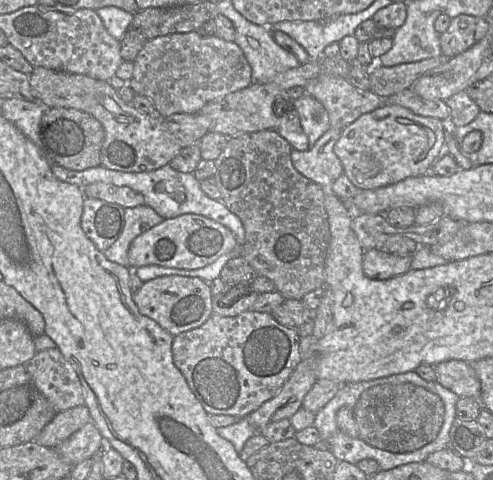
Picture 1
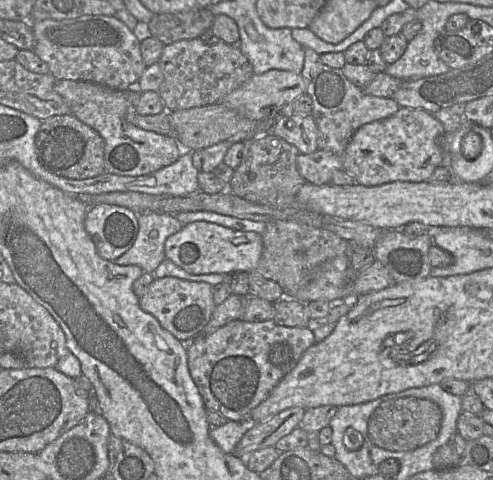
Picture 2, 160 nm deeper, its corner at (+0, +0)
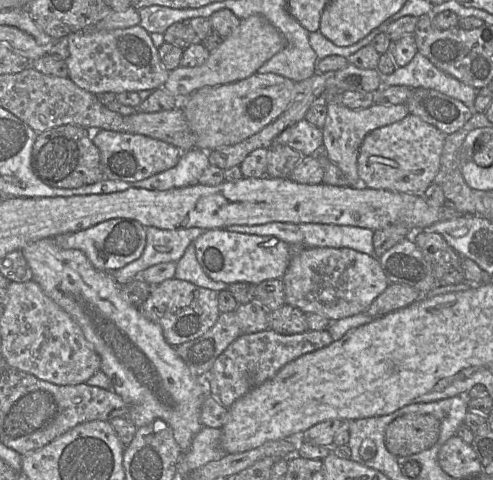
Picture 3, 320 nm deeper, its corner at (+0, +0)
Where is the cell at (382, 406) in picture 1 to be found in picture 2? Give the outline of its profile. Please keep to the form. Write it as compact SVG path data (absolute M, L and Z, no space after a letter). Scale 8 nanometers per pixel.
M414 396L383 401L370 415L368 436L373 445L389 451L410 451L433 441L439 434L442 412L431 400Z

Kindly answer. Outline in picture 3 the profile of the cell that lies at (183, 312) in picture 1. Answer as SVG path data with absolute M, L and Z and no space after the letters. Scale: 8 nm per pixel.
M176 278L152 286L152 291L142 303L140 310L146 318L161 326L165 340L173 347L206 333L220 315L217 291Z

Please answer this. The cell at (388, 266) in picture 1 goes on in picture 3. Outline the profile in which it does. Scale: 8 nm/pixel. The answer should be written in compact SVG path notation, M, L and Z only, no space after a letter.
M314 247L294 253L282 281L286 303L305 314L319 314L331 322L364 313L390 284L379 258L350 248Z

